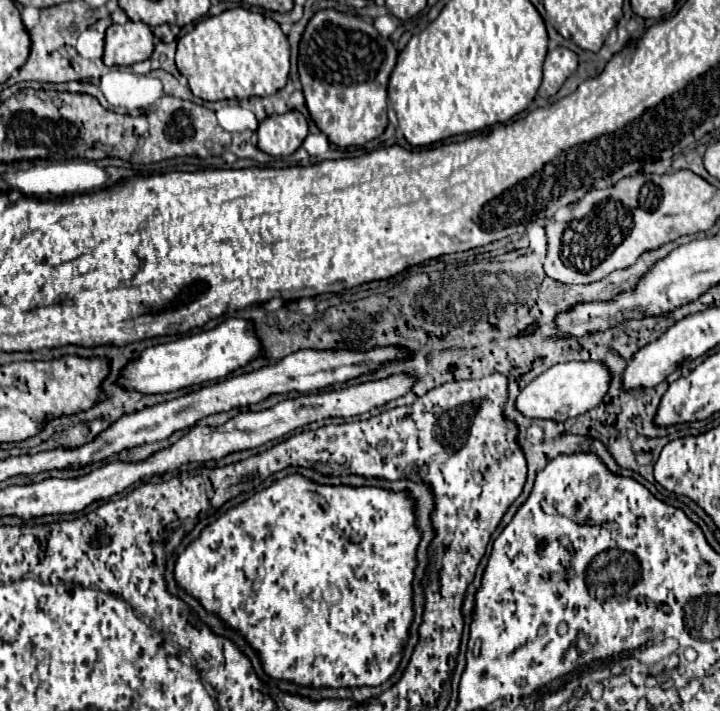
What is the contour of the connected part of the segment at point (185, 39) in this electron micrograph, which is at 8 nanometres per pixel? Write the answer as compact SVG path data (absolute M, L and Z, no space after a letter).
M238 6L200 20L192 32L182 36L178 40L176 66L188 78L192 94L202 100L272 96L288 80L290 46L278 22Z

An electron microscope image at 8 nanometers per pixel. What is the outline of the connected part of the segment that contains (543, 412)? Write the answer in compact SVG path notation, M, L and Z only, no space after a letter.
M564 362L534 378L516 398L516 408L532 420L564 422L594 408L608 390L608 370L598 362Z

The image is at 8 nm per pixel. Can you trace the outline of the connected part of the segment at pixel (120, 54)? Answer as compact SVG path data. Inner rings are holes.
M128 20L124 26L112 24L106 30L104 64L106 66L132 66L148 60L154 50L154 36L144 22Z

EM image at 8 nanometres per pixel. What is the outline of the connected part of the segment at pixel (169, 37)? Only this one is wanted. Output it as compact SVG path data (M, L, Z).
M160 24L160 26L152 28L152 32L154 32L154 36L156 36L158 40L162 40L162 42L174 42L174 40L176 40L176 36L174 36L174 32L170 30L168 24Z

